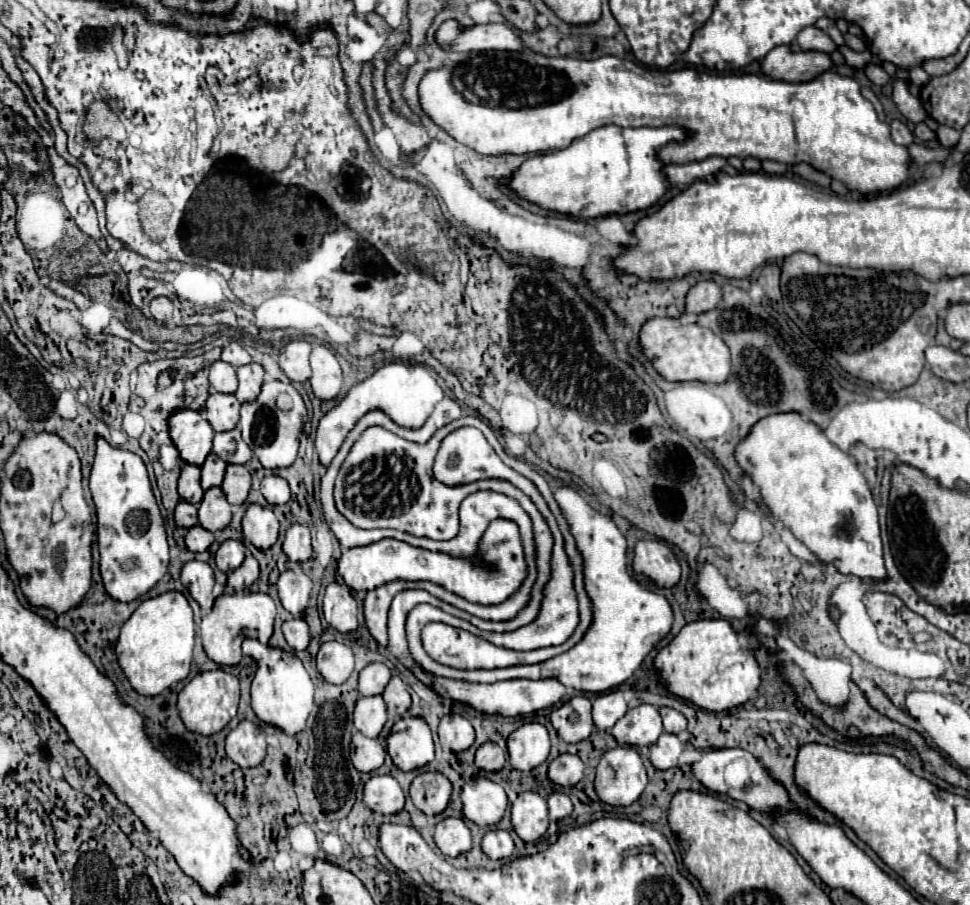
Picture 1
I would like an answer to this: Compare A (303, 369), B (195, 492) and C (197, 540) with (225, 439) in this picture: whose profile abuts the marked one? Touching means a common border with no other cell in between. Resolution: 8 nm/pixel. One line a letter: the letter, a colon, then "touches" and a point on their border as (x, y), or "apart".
A: apart
B: apart
C: apart

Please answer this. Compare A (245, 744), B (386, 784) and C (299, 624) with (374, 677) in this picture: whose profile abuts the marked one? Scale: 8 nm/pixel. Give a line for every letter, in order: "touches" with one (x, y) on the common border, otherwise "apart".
A: apart
B: apart
C: apart

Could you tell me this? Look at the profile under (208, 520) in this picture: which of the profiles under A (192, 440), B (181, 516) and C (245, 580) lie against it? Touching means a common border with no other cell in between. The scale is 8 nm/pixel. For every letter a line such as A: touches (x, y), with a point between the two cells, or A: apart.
A: apart
B: touches (197, 515)
C: apart

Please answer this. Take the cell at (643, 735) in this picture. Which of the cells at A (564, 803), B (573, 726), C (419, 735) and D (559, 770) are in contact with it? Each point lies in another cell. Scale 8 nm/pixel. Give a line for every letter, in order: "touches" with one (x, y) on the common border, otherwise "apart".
A: apart
B: apart
C: apart
D: apart

